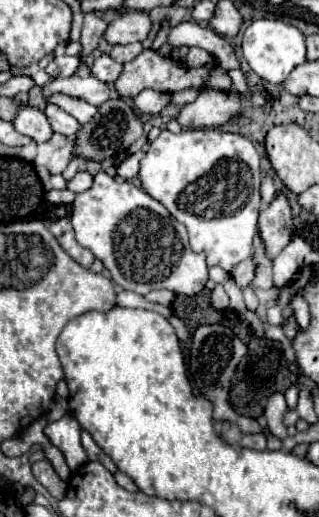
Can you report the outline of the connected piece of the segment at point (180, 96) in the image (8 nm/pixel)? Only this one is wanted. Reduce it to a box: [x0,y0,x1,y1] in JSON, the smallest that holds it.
[170,89,200,105]

